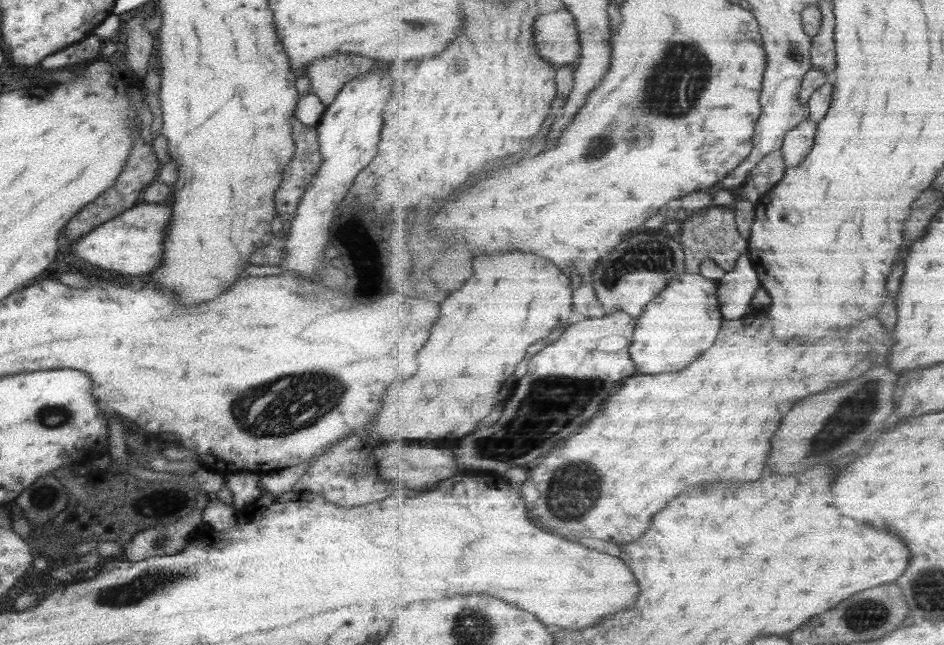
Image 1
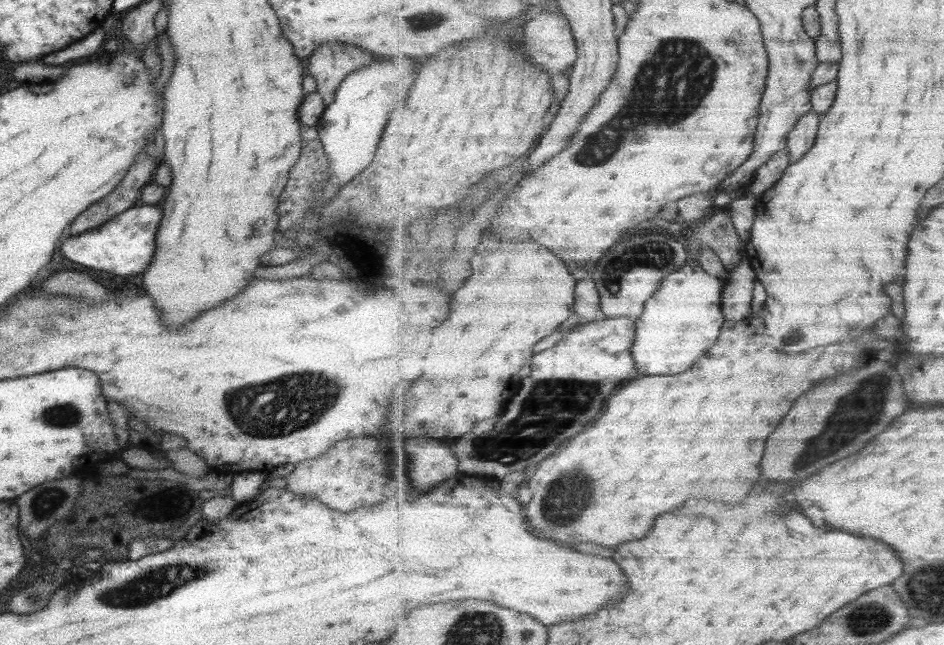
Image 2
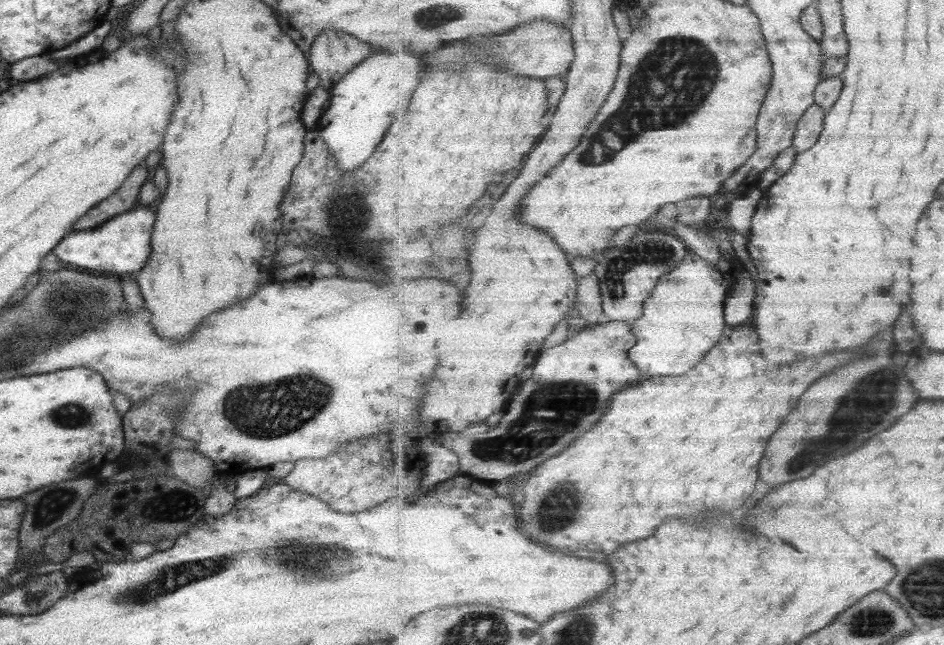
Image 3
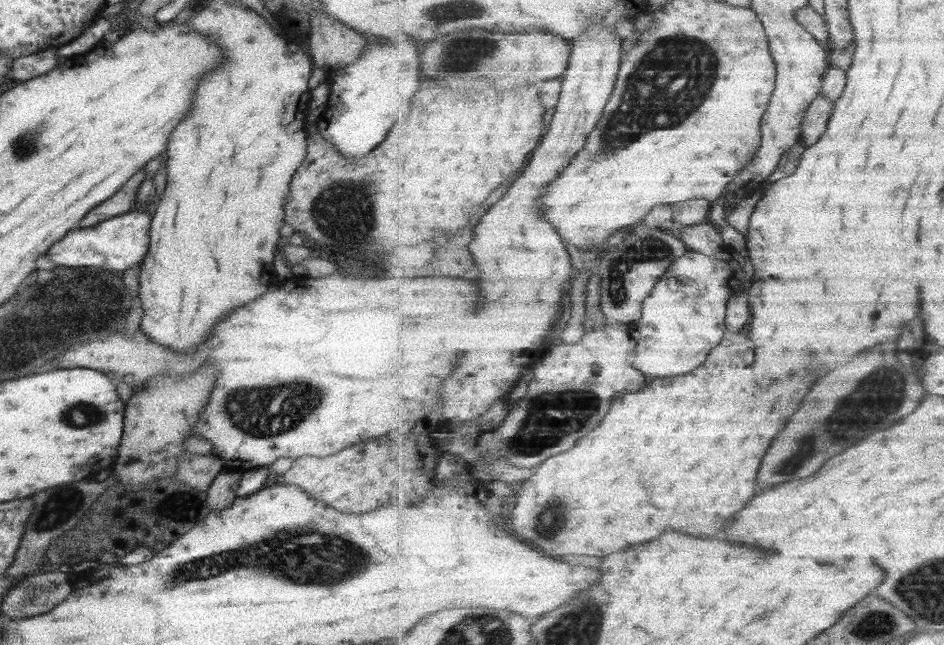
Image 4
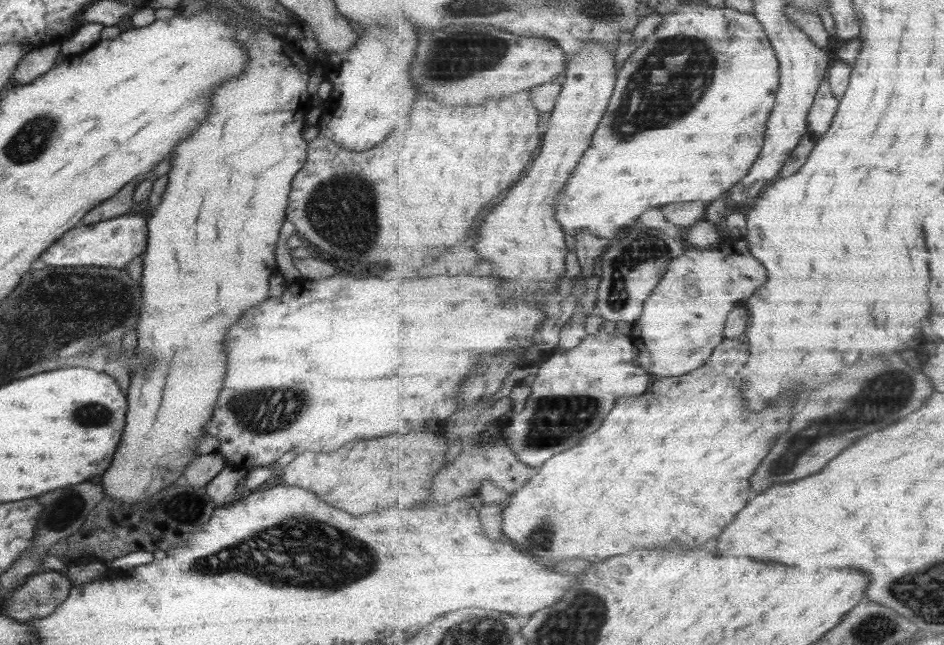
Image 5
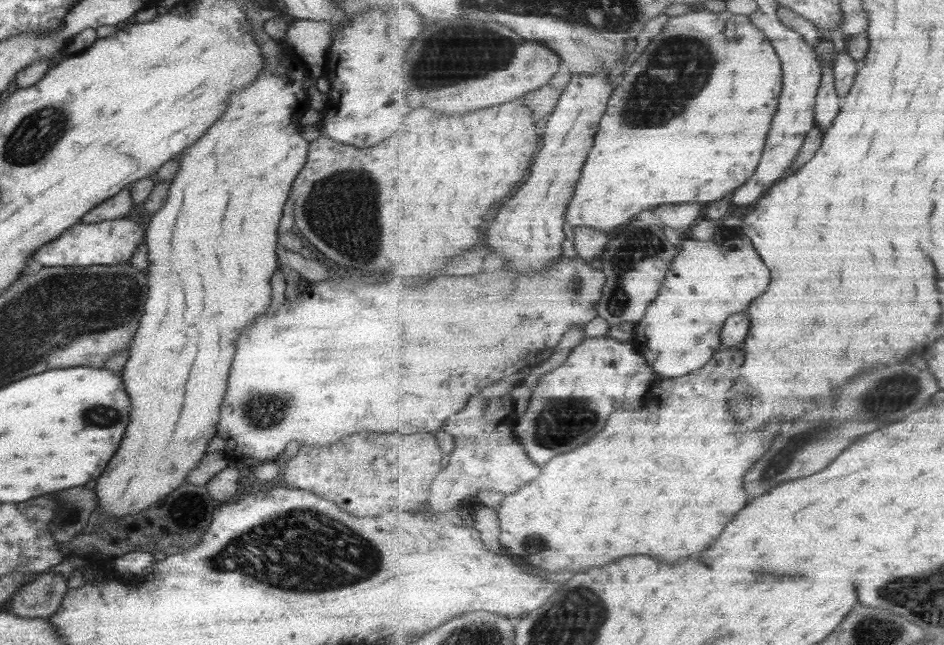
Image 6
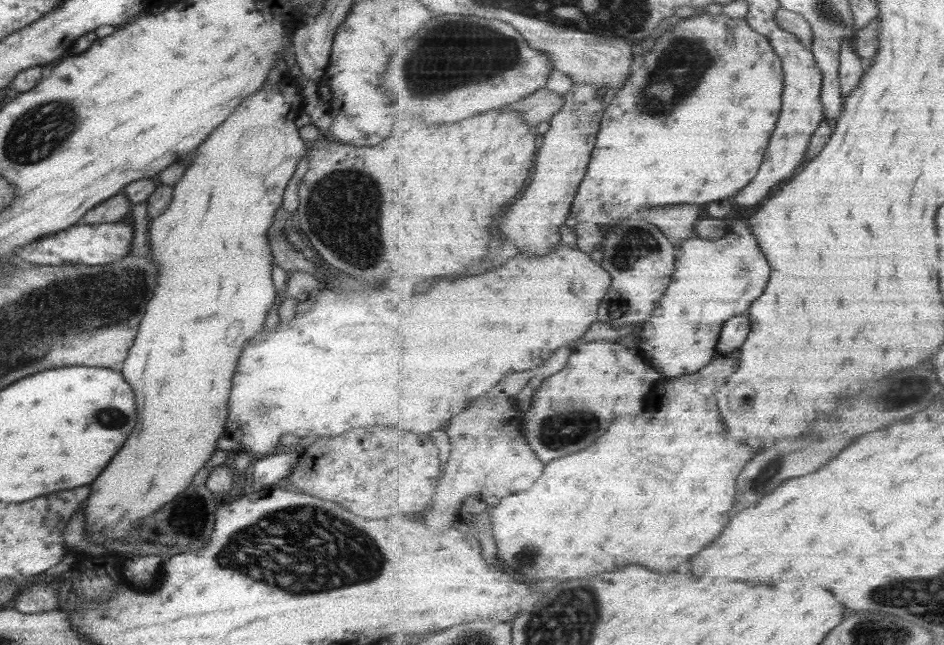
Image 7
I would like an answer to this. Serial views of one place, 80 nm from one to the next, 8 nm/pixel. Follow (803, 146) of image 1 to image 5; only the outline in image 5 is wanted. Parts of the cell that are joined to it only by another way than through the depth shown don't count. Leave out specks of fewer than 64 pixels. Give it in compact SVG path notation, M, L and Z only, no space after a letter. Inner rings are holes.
M827 78L821 83L814 101L815 104L813 104L812 110L808 114L808 127L810 128L809 133L818 141L831 128L840 107L840 100L833 94Z

